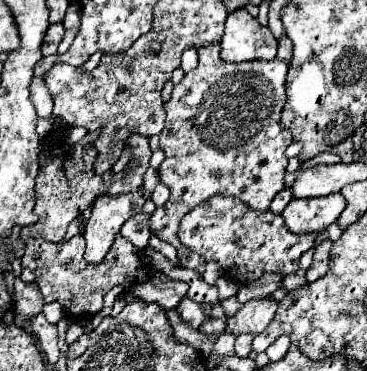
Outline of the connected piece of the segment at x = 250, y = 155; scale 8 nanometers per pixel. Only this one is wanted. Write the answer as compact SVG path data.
M207 44L207 46L199 48L199 64L197 64L197 68L185 74L185 78L173 88L171 100L163 104L167 118L165 118L165 128L163 128L163 132L161 132L161 138L159 138L159 150L165 152L165 160L163 160L161 166L159 166L159 180L171 190L171 196L169 196L169 200L167 200L161 208L155 208L155 212L151 214L151 218L149 218L149 230L151 230L151 234L155 234L157 238L167 240L169 244L173 244L173 246L177 248L179 264L181 264L183 268L197 270L199 274L203 274L203 270L205 270L205 260L203 260L203 256L199 256L199 254L191 252L189 248L185 248L185 246L179 242L179 238L177 238L179 222L181 222L181 218L183 218L189 210L193 210L193 208L195 208L197 204L201 204L201 202L207 202L207 200L213 198L213 196L231 196L231 198L235 198L235 200L245 202L247 208L251 208L251 210L267 212L267 210L269 210L269 204L271 204L271 200L273 200L273 196L285 188L285 182L283 182L283 174L285 174L285 168L287 168L285 148L293 142L291 132L289 132L287 128L283 128L281 122L279 122L281 110L283 110L283 106L285 106L285 76L287 76L287 62L283 62L283 60L279 60L279 58L275 58L275 60L271 60L271 62L253 60L253 62L239 62L239 64L235 64L235 62L225 62L225 60L219 56L219 44Z

